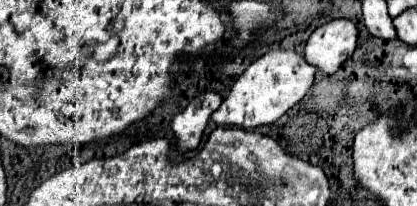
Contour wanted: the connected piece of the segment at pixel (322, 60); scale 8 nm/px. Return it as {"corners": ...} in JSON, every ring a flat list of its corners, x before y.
{"corners":[[334,19,318,27,304,49,304,57,322,75,334,75,354,53,358,31,350,19]]}

